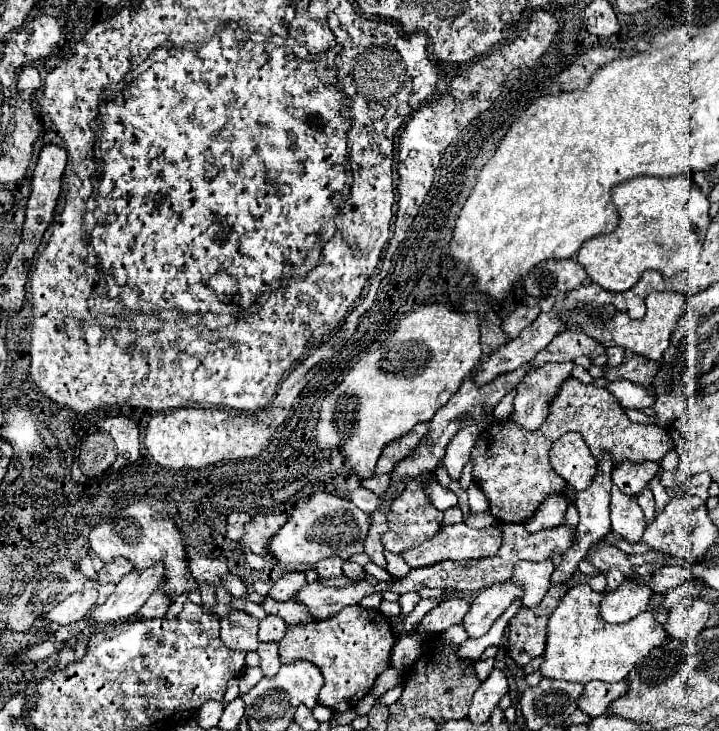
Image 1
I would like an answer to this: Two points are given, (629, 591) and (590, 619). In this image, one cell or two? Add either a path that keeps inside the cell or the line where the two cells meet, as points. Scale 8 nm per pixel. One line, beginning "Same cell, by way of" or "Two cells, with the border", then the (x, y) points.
Two cells, with the border (605, 592), (600, 615), (608, 623), (624, 624), (635, 619), (644, 611), (649, 610)

